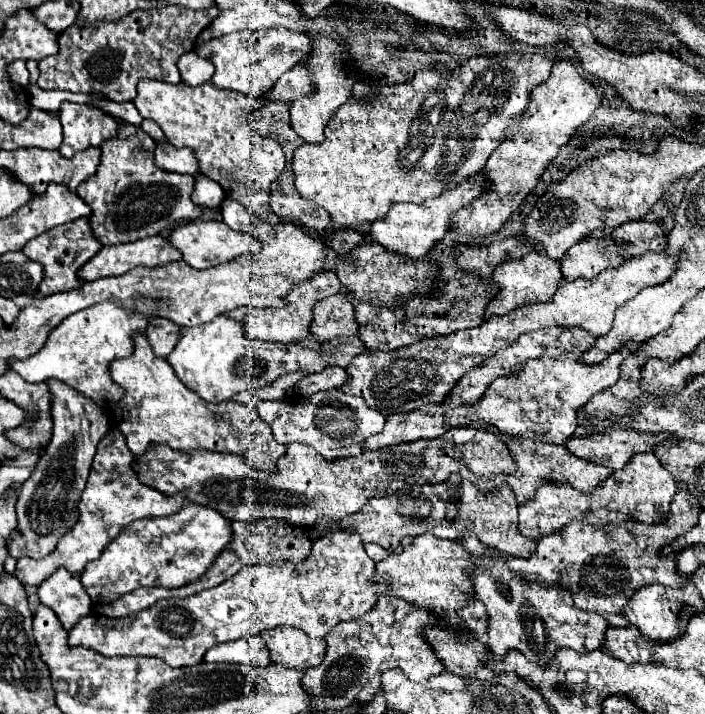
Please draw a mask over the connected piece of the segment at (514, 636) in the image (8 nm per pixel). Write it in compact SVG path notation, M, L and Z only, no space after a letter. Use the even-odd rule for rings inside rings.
M463 534L457 544L467 548L467 556L475 554L475 570L471 572L471 584L475 598L485 604L487 610L487 646L499 658L509 650L523 652L531 662L547 664L559 648L573 648L577 652L591 652L603 644L607 620L599 614L583 612L575 608L571 592L563 586L541 586L523 580L519 574L507 568L499 550L479 544L475 536Z

